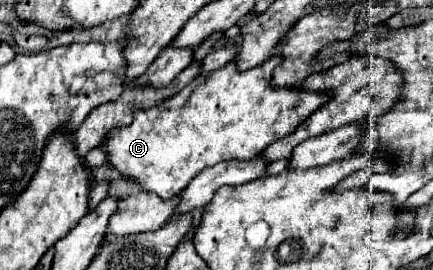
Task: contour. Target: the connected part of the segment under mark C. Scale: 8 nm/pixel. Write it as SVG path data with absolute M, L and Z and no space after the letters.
M273 56L247 72L237 72L235 64L229 62L211 74L199 75L167 102L161 102L151 110L137 110L131 126L115 130L103 142L107 164L121 176L137 182L143 190L167 200L179 196L187 184L207 166L225 160L251 160L259 156L271 142L295 132L295 126L299 126L303 118L309 118L315 106L323 104L323 94L295 94L293 88L273 88L271 72L279 60L279 56Z

